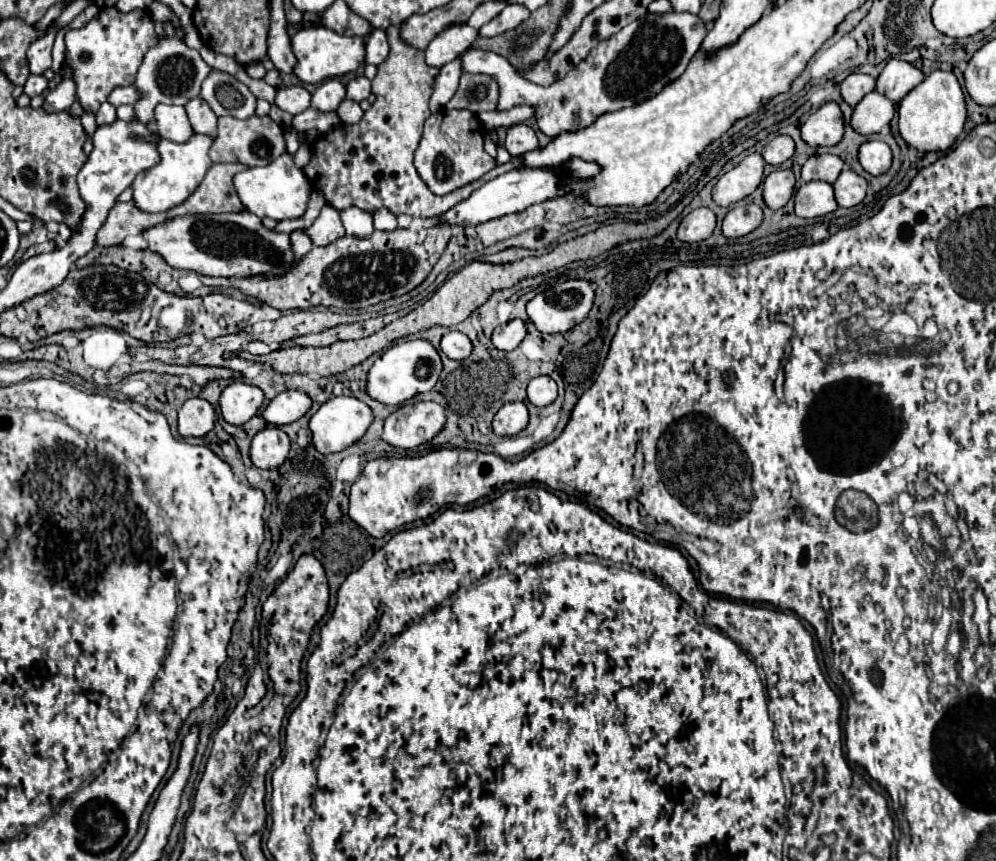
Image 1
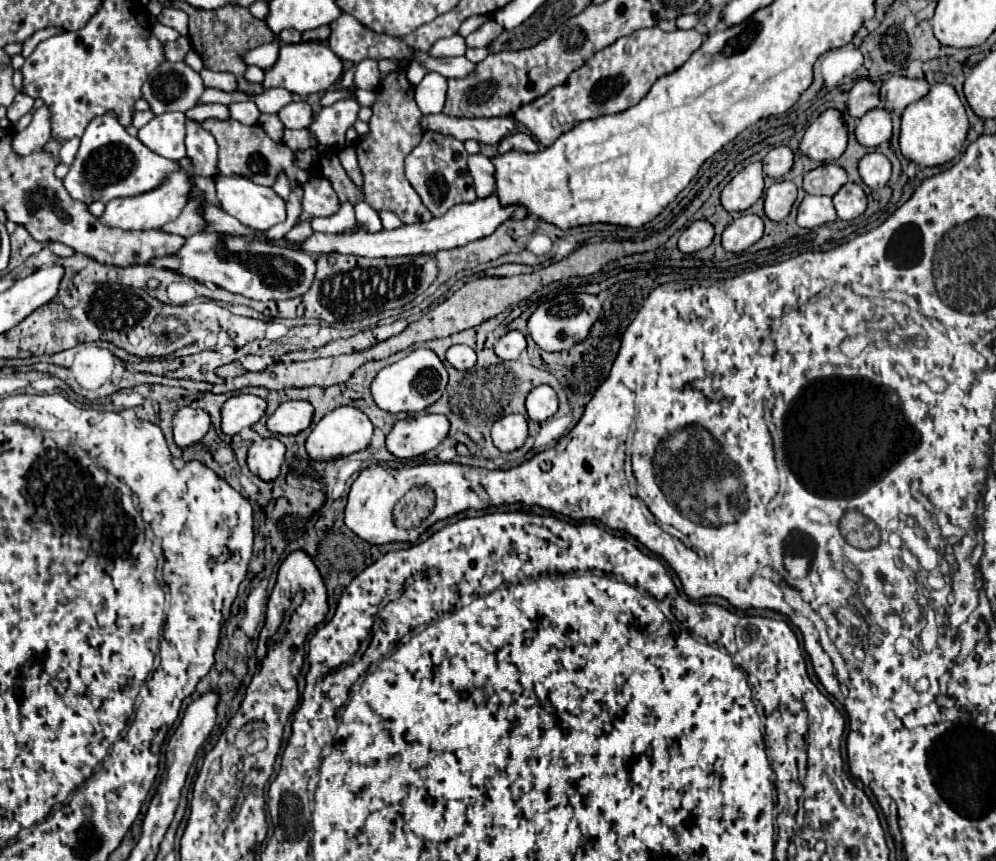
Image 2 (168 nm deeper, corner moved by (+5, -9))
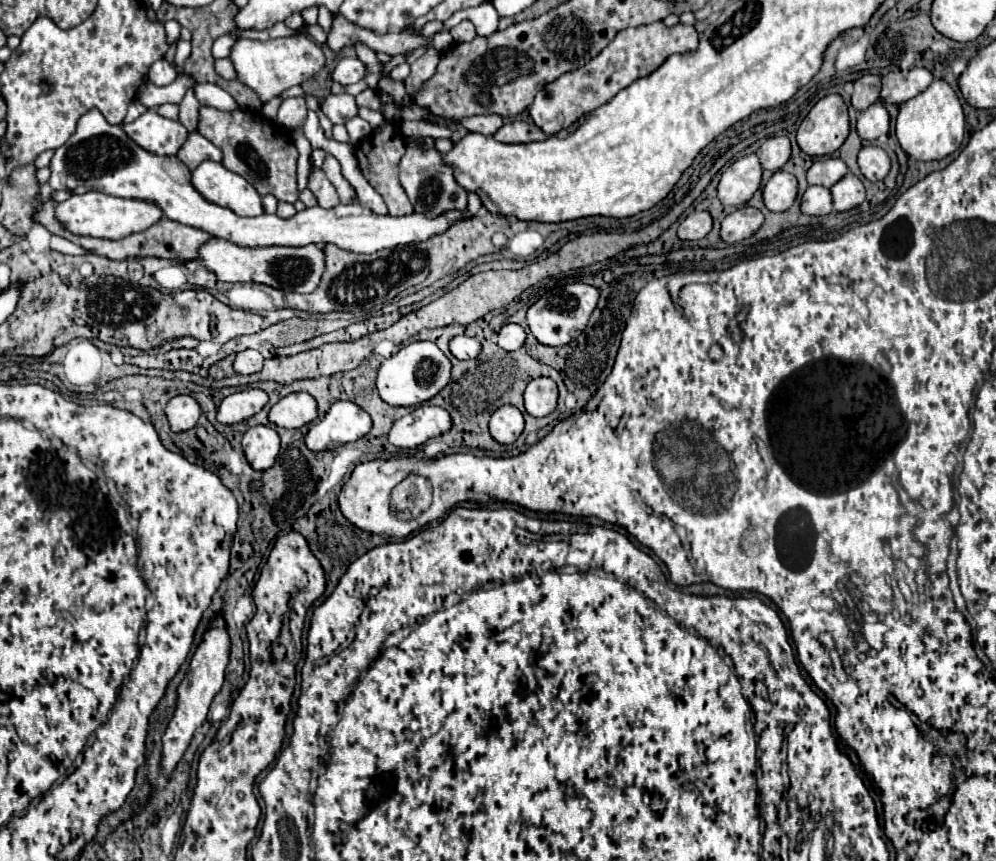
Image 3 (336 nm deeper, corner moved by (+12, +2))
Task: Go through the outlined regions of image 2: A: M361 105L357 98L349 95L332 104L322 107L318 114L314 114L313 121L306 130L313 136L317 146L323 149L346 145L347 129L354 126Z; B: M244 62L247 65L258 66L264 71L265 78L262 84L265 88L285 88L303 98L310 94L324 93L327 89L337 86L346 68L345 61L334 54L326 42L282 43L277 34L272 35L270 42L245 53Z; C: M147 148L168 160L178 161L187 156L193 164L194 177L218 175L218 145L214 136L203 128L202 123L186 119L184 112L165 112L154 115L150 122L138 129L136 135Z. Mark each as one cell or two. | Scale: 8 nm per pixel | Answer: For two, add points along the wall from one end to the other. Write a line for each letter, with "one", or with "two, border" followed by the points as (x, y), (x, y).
A: one
B: two, border (281, 42), (275, 63), (264, 71)
C: two, border (186, 119), (184, 123), (186, 155)

